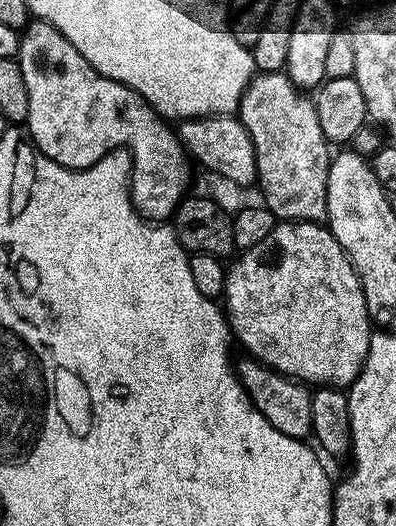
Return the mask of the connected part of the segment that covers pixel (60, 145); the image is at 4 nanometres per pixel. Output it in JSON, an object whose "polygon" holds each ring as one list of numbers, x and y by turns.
{"polygon":[[29,20,28,26,20,33,18,60,26,79,26,91,30,94,26,132,32,144,54,159,54,163,67,169,89,169,111,149,127,149,132,154,132,205,145,221,167,222,189,192,188,180,193,169,188,150,181,143,177,130,173,126,171,129,168,126,171,124,153,109,145,97,138,95,138,91,103,77,78,53,78,47,74,47,74,43,70,43,70,39,50,23]]}

